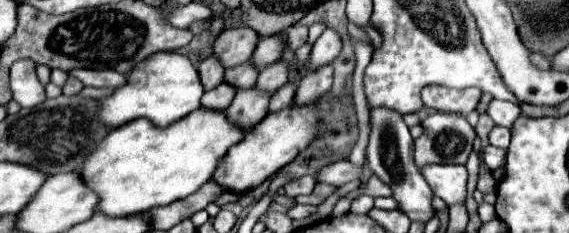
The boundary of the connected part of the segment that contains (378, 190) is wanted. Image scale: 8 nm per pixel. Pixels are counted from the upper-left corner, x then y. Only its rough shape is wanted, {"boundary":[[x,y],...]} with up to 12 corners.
{"boundary":[[376,175],[362,193],[370,197],[392,197],[392,189]]}

